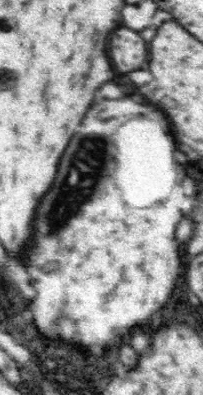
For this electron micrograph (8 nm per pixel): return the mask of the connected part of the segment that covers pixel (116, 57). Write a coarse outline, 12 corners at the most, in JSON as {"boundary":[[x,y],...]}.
{"boundary":[[131,29],[109,35],[109,57],[121,73],[145,65],[145,41]]}

